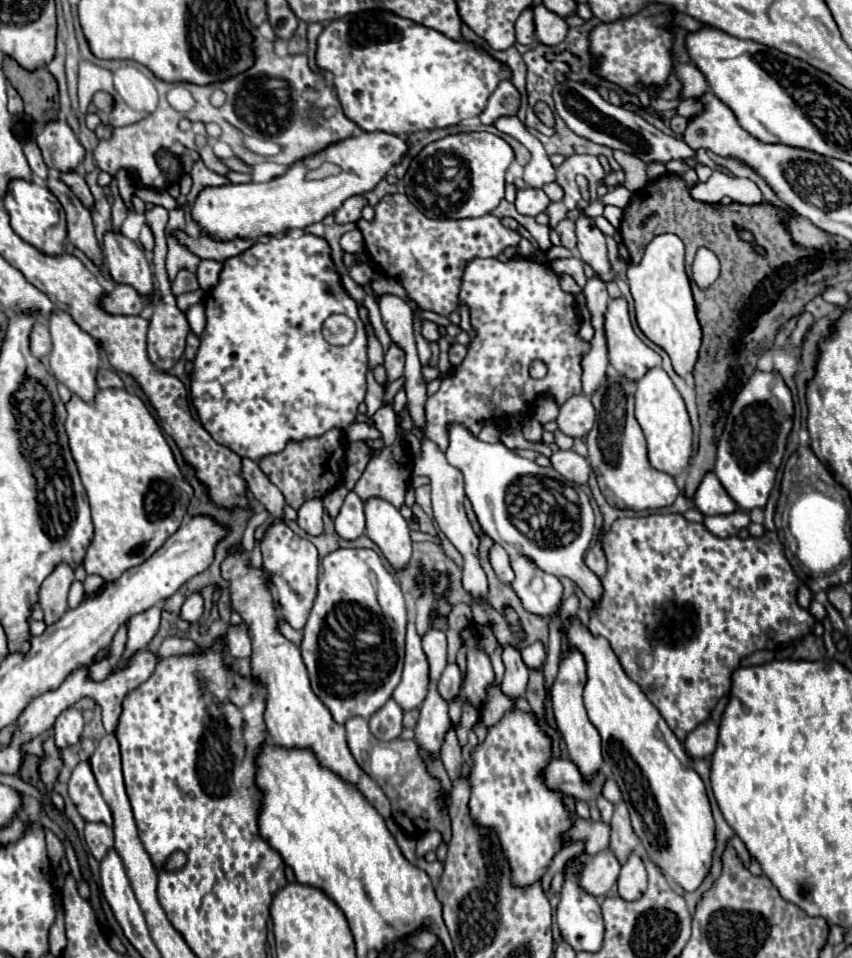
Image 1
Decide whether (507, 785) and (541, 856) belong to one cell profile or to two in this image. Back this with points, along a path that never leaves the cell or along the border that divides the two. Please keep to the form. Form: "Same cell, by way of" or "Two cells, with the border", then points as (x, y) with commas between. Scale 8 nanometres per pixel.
Same cell, by way of (530, 820)

